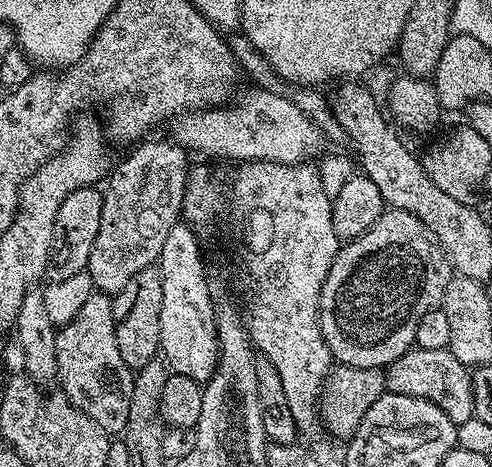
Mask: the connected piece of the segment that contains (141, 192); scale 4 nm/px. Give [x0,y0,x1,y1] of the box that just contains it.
[87,141,190,295]

